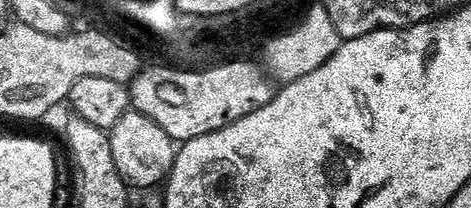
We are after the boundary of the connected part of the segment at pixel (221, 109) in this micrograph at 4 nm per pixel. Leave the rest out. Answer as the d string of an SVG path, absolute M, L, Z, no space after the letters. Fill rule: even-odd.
M244 58L233 60L228 69L214 69L200 77L147 72L147 75L135 76L131 80L132 108L158 122L172 140L183 142L202 138L202 134L220 132L265 104L265 97L260 97L259 90L252 88L252 75L256 72L257 65L248 65Z

